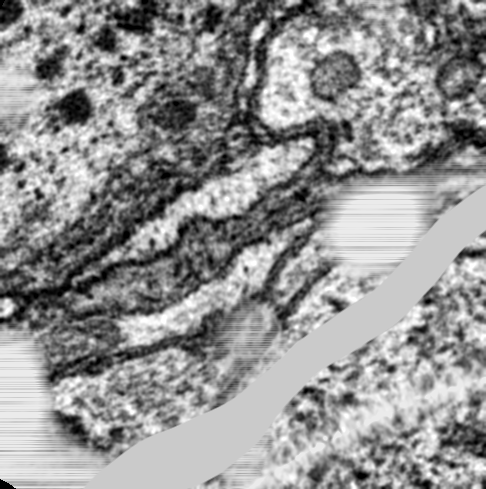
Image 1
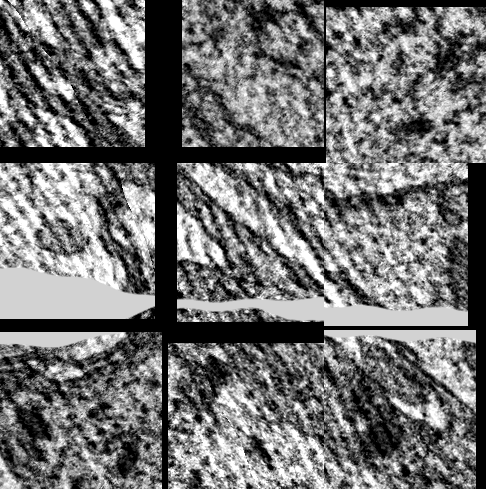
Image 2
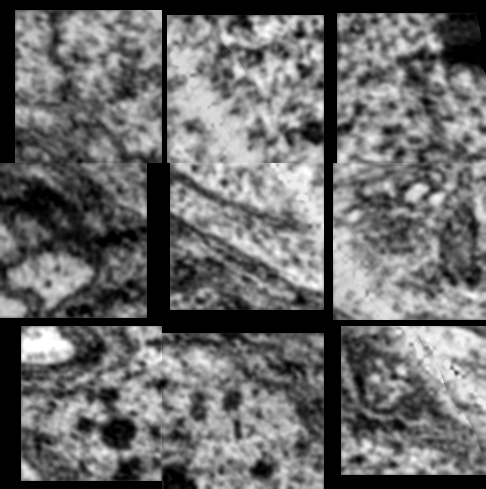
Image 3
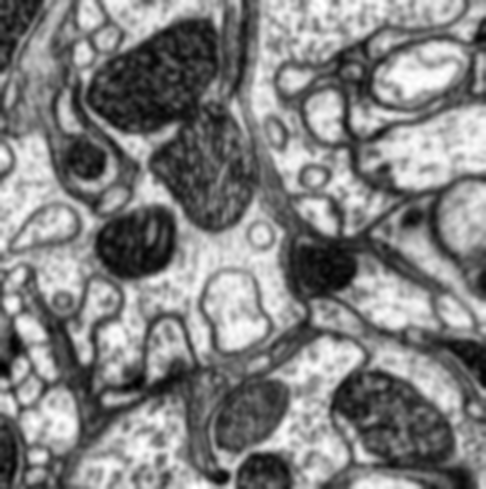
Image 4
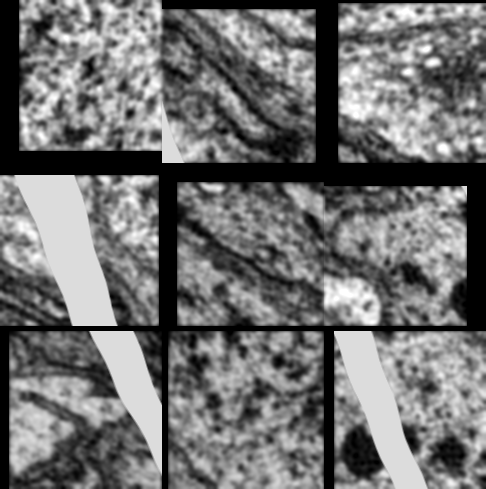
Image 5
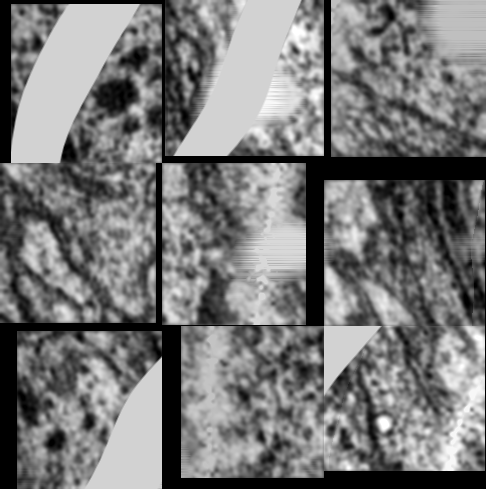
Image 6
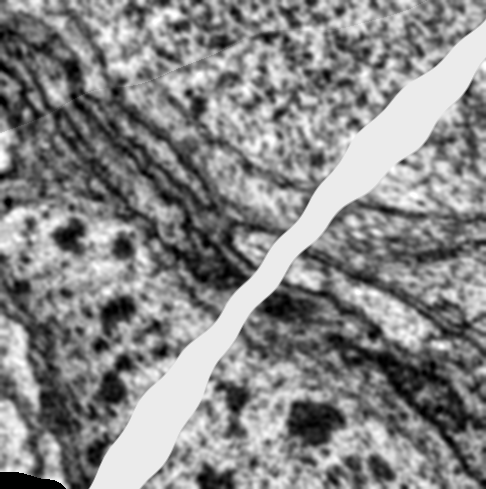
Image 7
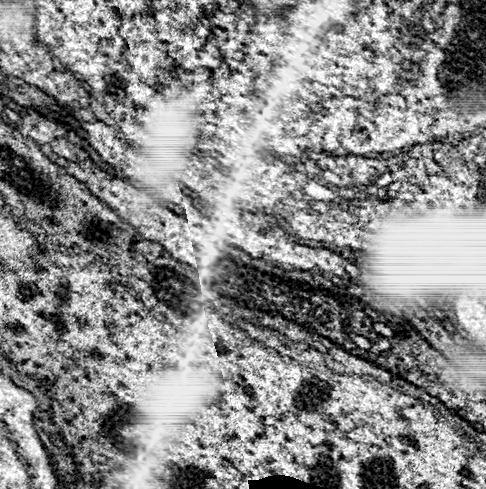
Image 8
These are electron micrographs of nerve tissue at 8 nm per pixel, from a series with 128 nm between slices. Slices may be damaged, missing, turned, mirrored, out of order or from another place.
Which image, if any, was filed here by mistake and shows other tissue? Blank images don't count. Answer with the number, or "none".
4

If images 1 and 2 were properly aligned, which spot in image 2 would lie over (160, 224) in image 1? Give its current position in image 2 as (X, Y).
(287, 353)

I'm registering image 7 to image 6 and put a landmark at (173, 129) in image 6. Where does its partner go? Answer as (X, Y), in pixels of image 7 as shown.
(113, 133)

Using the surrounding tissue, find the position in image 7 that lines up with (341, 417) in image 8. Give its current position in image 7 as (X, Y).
(352, 446)

